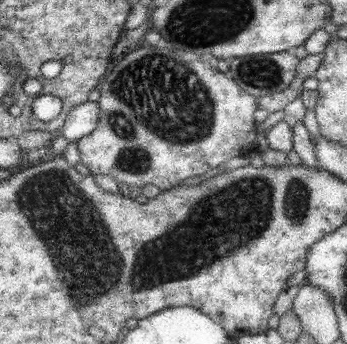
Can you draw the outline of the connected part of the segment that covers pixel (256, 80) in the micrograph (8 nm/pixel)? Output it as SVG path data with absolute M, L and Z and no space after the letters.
M291 51L267 53L266 55L246 55L232 59L228 73L242 91L262 97L287 89L294 79L295 67L299 59Z

